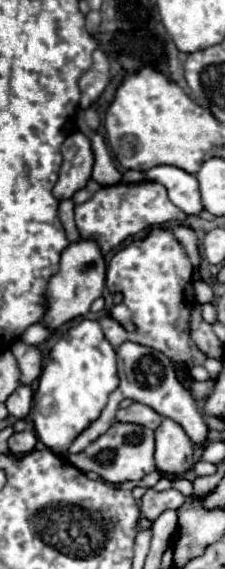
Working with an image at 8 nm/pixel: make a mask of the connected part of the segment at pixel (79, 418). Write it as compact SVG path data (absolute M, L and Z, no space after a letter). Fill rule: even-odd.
M81 320L69 328L49 352L37 392L33 396L31 418L37 438L55 452L65 452L67 446L99 418L109 394L119 386L115 348L103 336L97 320Z

